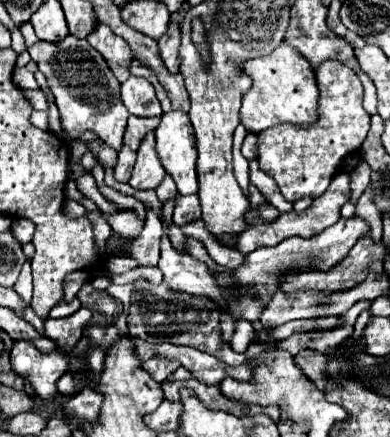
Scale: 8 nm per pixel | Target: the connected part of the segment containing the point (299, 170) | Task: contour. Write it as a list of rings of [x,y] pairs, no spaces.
[[[329,59],[317,67],[319,103],[317,121],[307,127],[283,123],[257,133],[257,161],[261,171],[275,179],[285,201],[319,197],[327,191],[345,159],[361,151],[369,131],[369,113],[363,109],[363,85],[359,77],[341,61]]]

